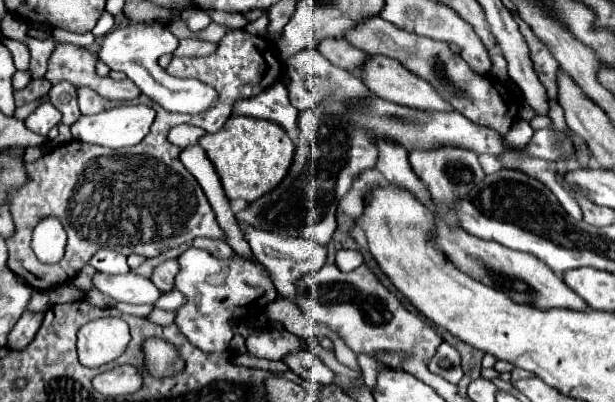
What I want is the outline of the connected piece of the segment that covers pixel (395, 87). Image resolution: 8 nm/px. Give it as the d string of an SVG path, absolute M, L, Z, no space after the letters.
M369 55L367 65L361 69L361 77L371 93L379 95L381 99L391 99L391 103L403 103L403 107L419 107L421 111L453 111L453 107L443 101L437 91L425 83L425 79L417 77L415 73L407 71L397 59L389 59L383 55Z

